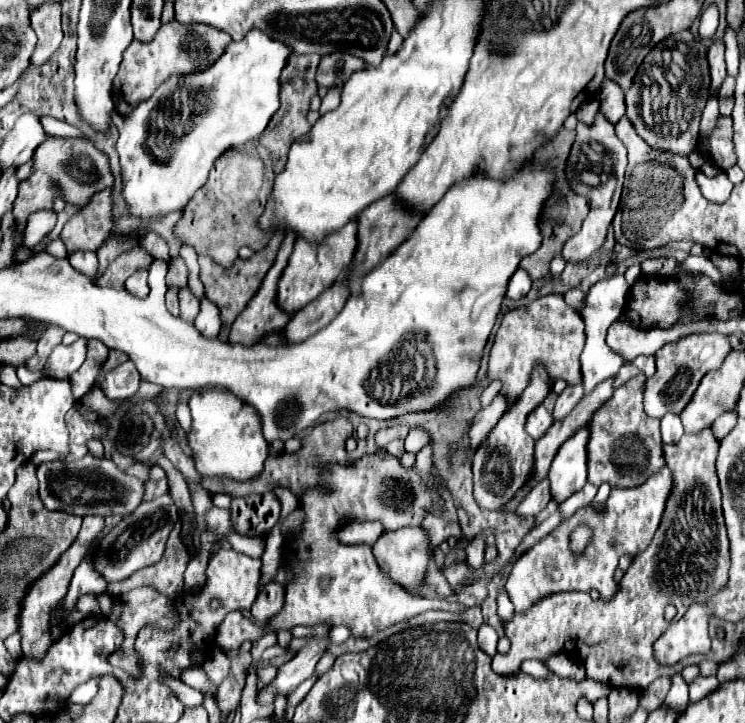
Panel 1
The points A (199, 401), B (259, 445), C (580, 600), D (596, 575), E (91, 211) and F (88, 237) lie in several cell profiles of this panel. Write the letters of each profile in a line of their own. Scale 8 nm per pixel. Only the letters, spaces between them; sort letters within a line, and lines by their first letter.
A B
C
D
E F

